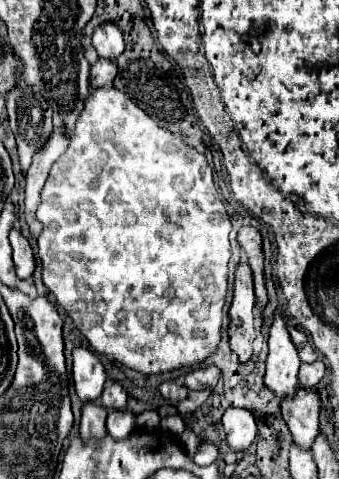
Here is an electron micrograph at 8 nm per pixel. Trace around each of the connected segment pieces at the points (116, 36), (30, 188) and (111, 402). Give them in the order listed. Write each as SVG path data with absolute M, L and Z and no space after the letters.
M104 22L94 30L92 44L98 50L98 56L106 60L116 60L124 50L124 34L114 22Z
M64 124L54 126L52 136L48 138L46 144L42 144L42 148L38 148L38 152L32 158L32 166L26 172L26 200L24 200L26 210L24 210L24 216L26 216L26 222L28 222L34 236L38 236L42 230L42 224L36 218L36 208L40 204L42 186L46 182L46 176L48 176L52 164L66 152L68 144L70 144L70 136L68 136L66 126Z
M108 378L108 380L106 380L106 386L104 386L104 390L102 390L100 402L102 402L104 406L114 408L114 410L124 410L124 408L126 408L126 392L124 392L122 384Z

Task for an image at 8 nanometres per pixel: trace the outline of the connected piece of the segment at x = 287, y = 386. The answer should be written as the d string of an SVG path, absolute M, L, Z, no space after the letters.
M274 314L274 322L270 326L268 346L270 346L270 352L266 358L264 384L270 390L274 390L280 398L294 394L298 388L300 358L284 326L284 320L278 314Z

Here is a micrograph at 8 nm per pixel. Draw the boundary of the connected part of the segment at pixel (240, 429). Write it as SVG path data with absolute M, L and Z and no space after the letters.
M230 406L222 416L222 424L226 430L226 442L234 450L250 448L252 440L256 438L256 420L250 410Z

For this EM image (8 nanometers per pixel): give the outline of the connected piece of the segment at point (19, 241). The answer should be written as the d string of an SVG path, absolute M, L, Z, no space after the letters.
M14 228L10 232L10 244L14 250L14 264L16 264L18 278L28 280L36 270L36 258L34 258L34 252L30 248L30 242L20 234L20 230Z

